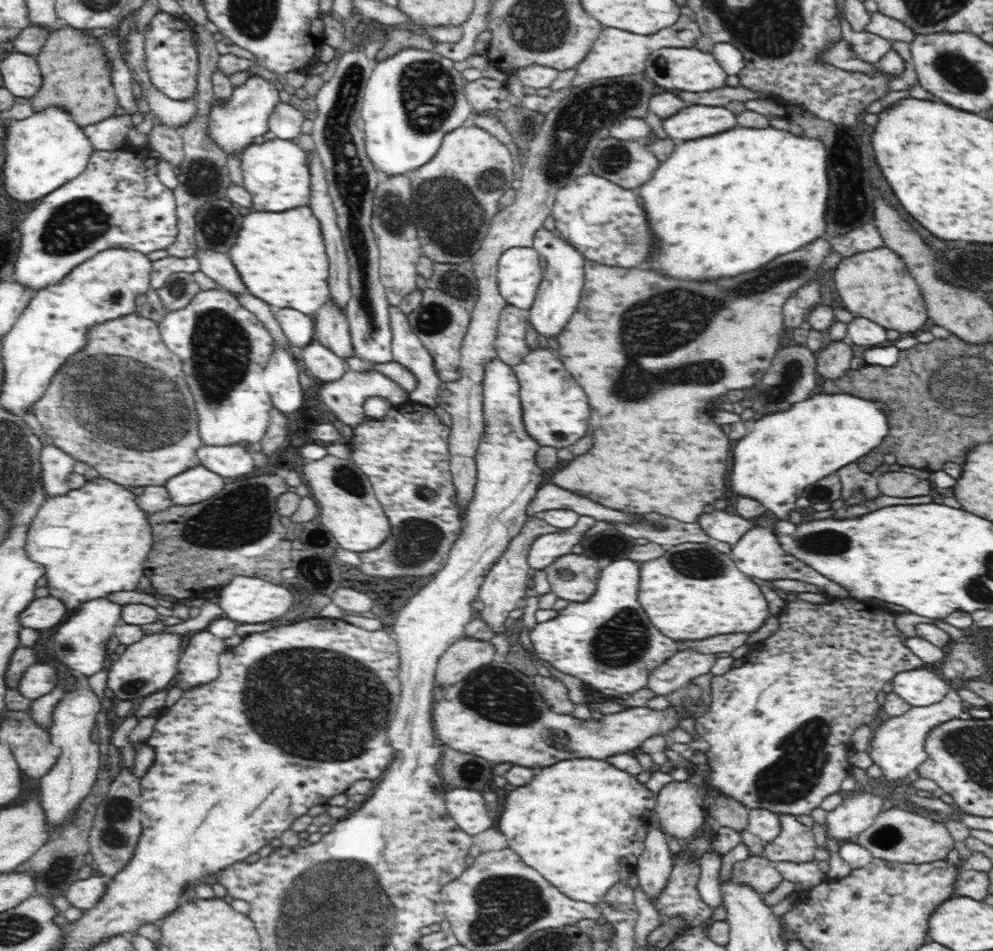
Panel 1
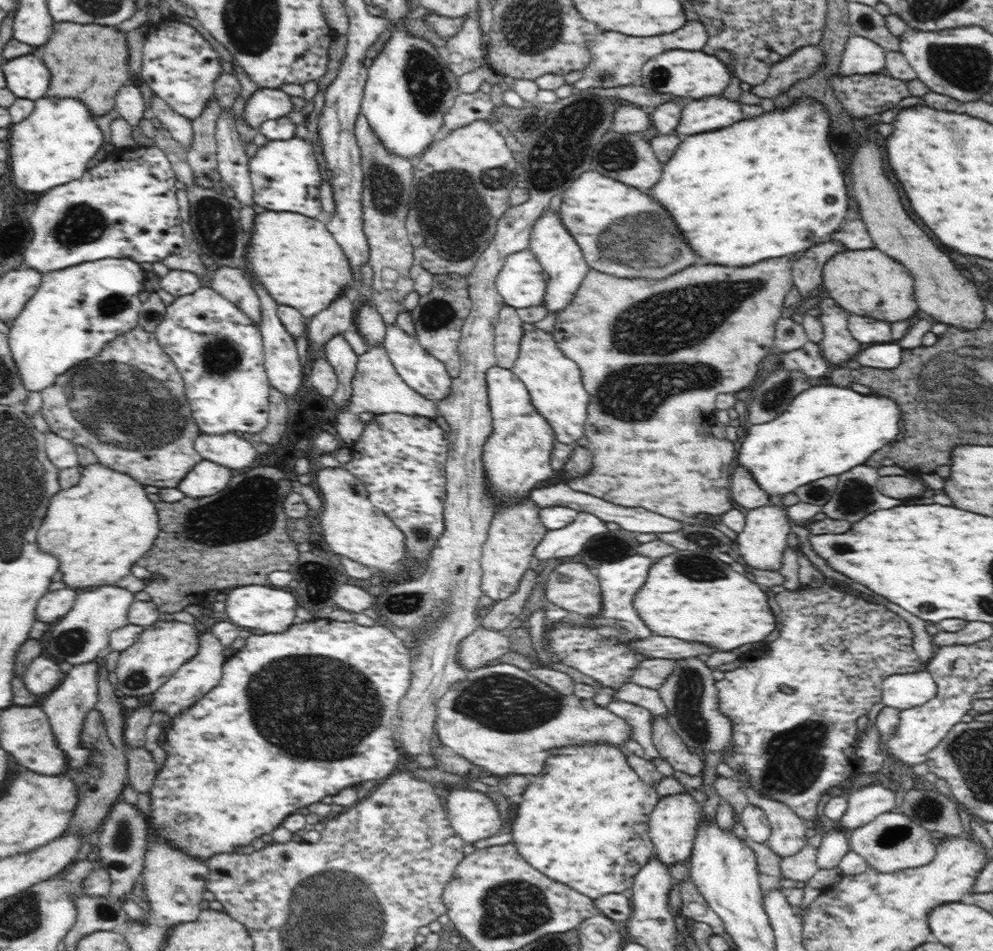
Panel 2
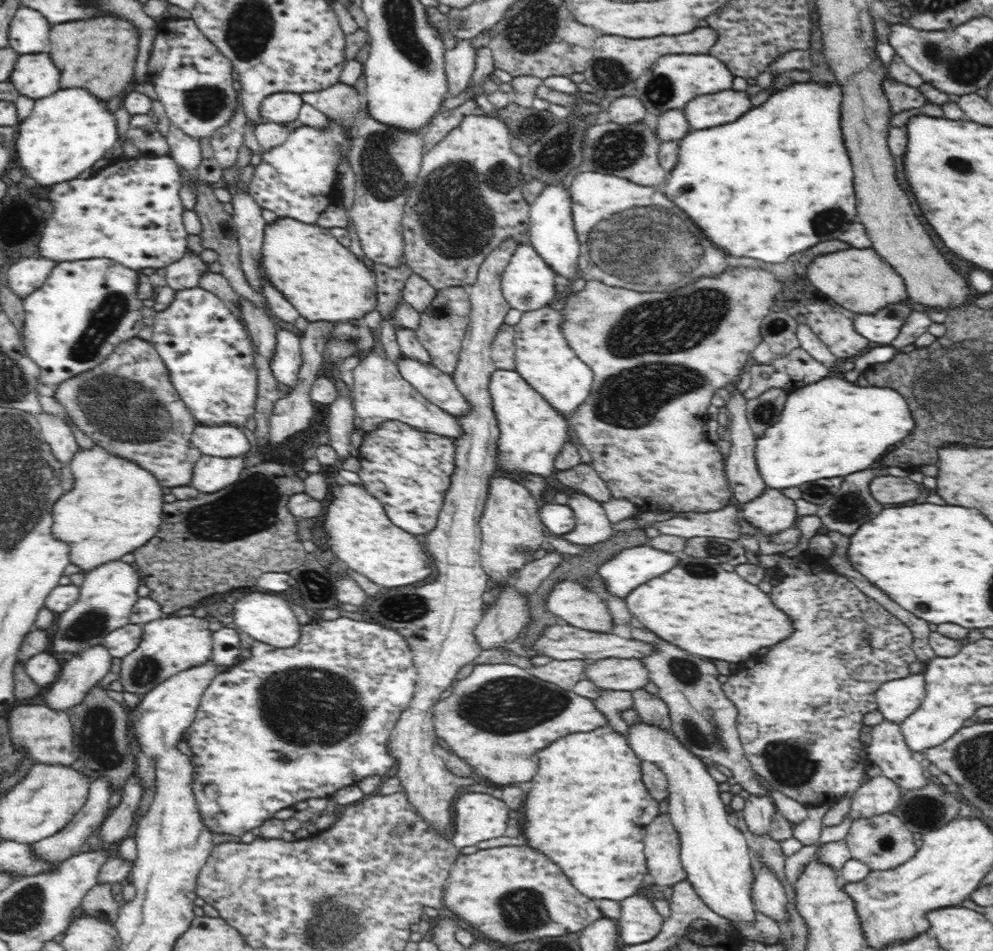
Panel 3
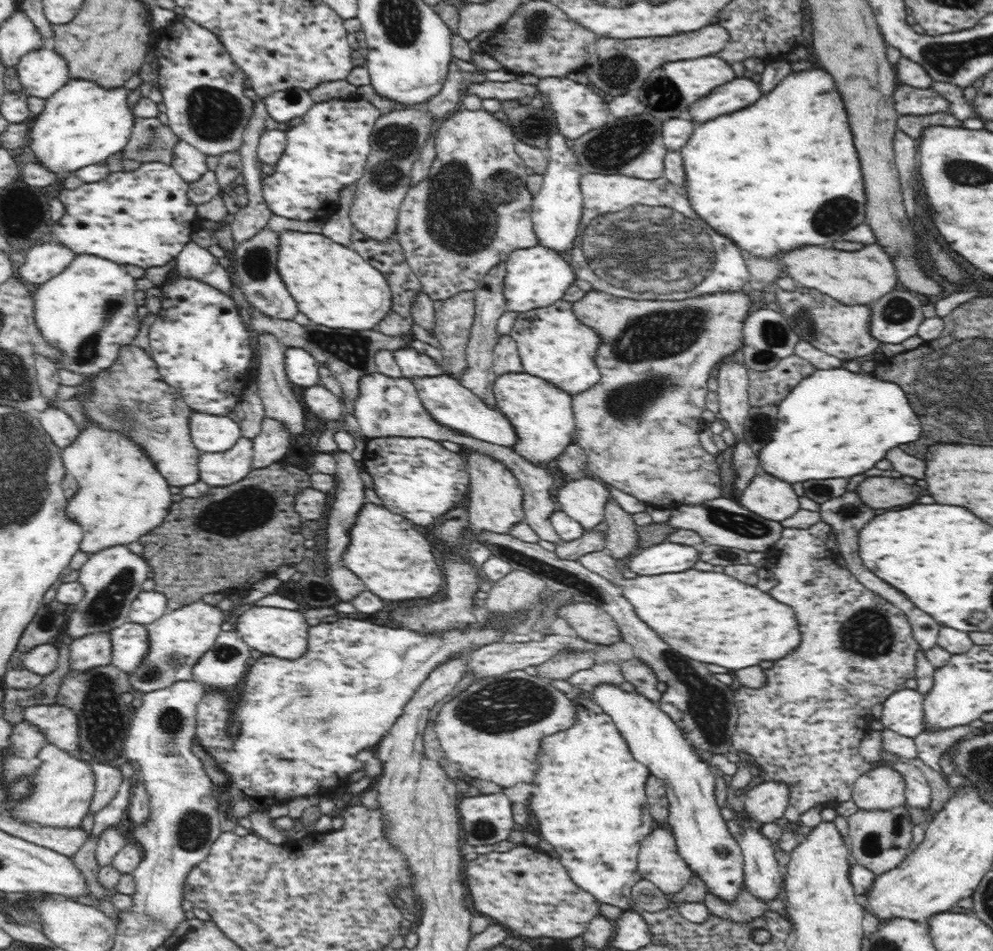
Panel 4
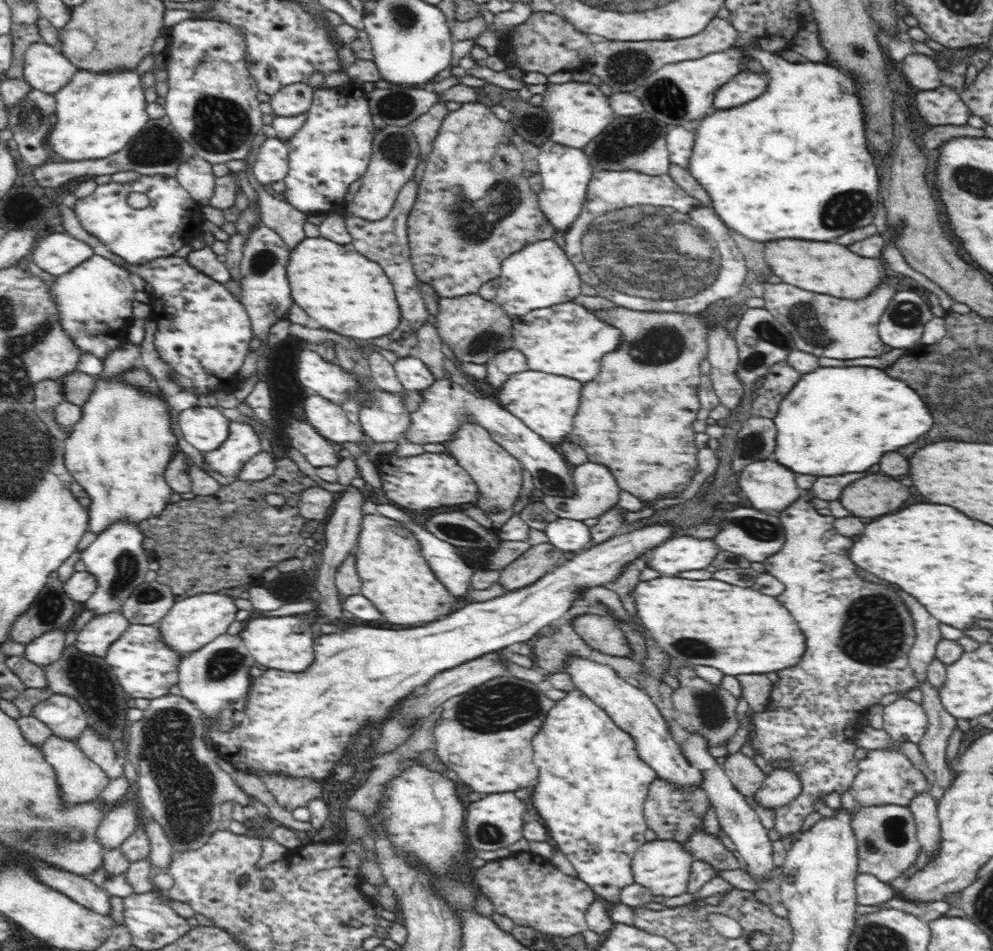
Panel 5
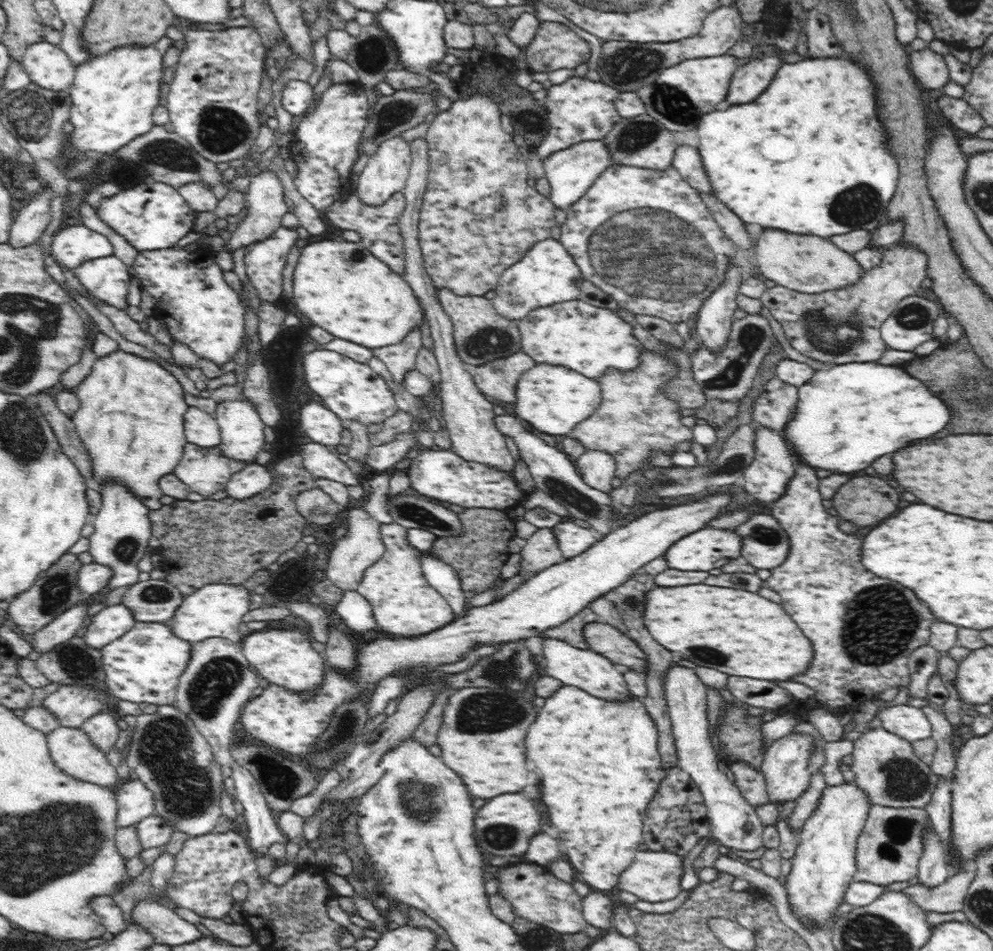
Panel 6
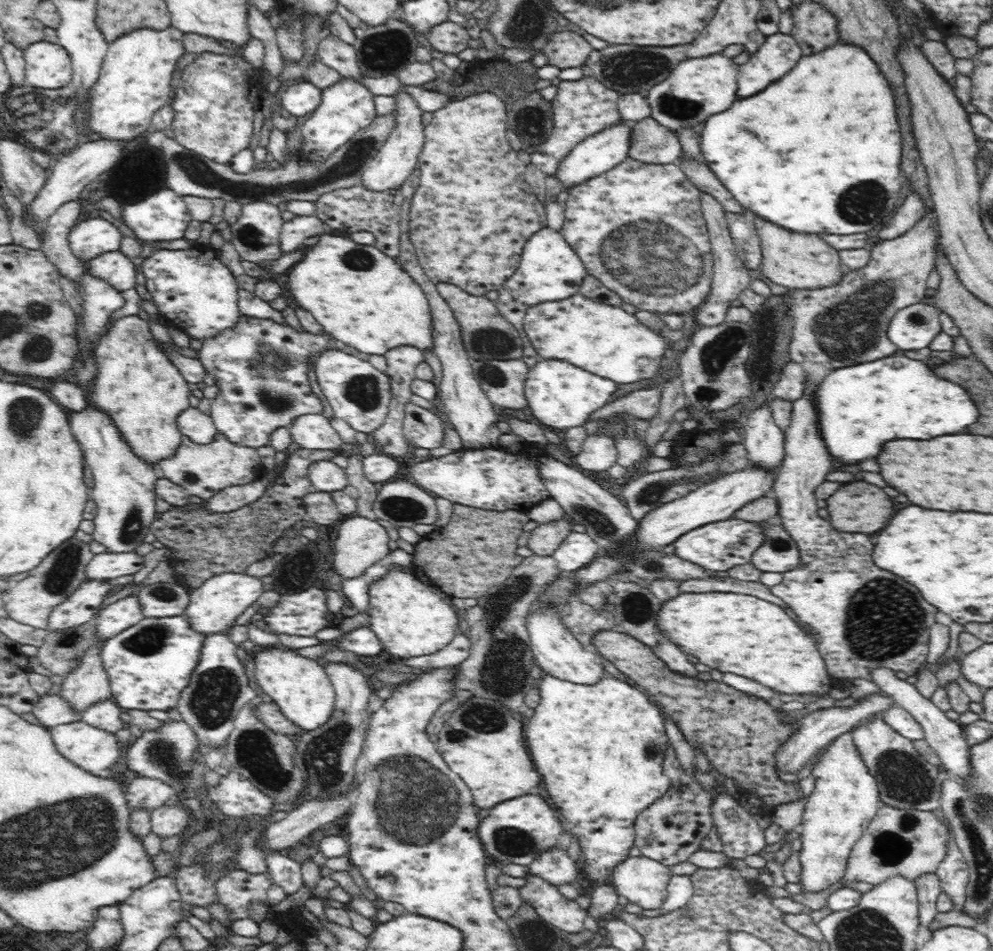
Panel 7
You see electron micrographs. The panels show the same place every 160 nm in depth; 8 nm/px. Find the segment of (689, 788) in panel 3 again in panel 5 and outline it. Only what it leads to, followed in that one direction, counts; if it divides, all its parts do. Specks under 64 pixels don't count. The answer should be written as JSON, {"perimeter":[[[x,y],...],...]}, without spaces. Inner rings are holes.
{"perimeter":[[[570,656],[566,660],[564,672],[572,677],[576,688],[607,712],[608,716],[635,740],[638,756],[655,770],[658,779],[681,786],[681,788],[702,784],[704,780],[702,771],[690,766],[680,749],[679,737],[670,732],[666,719],[662,717],[648,693],[627,683],[624,678],[618,677],[609,665],[596,663],[590,658]],[[702,825],[692,833],[686,844],[682,846],[694,855],[695,860],[704,860],[708,863],[716,871],[716,874],[741,868],[741,863],[733,852],[730,852],[717,836],[706,833]]]}

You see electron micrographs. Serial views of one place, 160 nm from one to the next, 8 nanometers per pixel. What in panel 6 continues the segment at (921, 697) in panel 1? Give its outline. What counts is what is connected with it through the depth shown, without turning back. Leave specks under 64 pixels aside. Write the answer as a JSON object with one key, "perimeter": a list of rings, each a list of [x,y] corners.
{"perimeter":[[[915,702],[892,705],[879,712],[882,727],[888,732],[907,740],[916,742],[931,737],[931,724],[922,712],[921,705]]]}

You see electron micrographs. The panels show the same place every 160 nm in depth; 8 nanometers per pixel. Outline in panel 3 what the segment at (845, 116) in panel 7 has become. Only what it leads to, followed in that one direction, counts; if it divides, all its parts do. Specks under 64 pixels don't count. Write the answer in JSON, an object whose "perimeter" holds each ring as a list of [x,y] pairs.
{"perimeter":[[[811,80],[805,83],[794,83],[782,88],[781,91],[775,90],[765,103],[756,108],[752,107],[746,114],[738,117],[738,120],[722,124],[718,128],[692,130],[679,141],[678,164],[669,172],[670,180],[661,187],[664,196],[677,204],[697,224],[710,242],[730,256],[746,256],[746,258],[756,258],[764,262],[785,262],[788,256],[802,252],[822,240],[838,240],[848,230],[850,224],[857,222],[852,162],[846,152],[846,145],[842,142],[841,102],[842,91],[838,82],[825,84],[825,82]]]}

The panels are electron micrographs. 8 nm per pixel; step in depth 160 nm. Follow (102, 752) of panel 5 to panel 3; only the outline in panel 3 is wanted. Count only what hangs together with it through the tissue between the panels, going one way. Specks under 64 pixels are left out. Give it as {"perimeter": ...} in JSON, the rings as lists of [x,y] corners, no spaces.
{"perimeter":[[[98,776],[91,781],[89,786],[89,794],[87,796],[84,806],[78,811],[74,818],[60,831],[50,836],[49,838],[38,840],[37,843],[32,844],[32,851],[40,857],[40,859],[46,860],[46,863],[52,863],[52,865],[61,865],[75,855],[81,853],[87,847],[85,846],[86,839],[92,835],[93,832],[97,832],[101,826],[103,820],[109,814],[108,800],[110,800],[111,784],[105,776]]]}

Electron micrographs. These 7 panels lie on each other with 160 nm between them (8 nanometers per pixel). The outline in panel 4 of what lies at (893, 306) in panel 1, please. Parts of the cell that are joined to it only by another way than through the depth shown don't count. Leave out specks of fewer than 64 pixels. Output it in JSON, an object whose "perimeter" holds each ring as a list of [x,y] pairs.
{"perimeter":[[[870,244],[858,252],[838,252],[832,248],[820,246],[806,246],[794,252],[786,252],[780,258],[786,262],[790,276],[798,282],[798,286],[816,288],[820,292],[835,298],[838,302],[848,306],[868,304],[892,292],[898,284],[897,274],[890,256],[878,246]]]}

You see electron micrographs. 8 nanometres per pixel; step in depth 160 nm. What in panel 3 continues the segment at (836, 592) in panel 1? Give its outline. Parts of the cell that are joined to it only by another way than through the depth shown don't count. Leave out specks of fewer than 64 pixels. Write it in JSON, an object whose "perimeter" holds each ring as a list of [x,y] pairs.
{"perimeter":[[[768,488],[768,490],[766,490],[759,498],[744,504],[741,513],[750,524],[759,528],[758,535],[770,536],[771,540],[773,540],[774,536],[778,535],[780,532],[794,525],[797,518],[795,501],[782,495],[782,491],[772,490],[772,488]]]}

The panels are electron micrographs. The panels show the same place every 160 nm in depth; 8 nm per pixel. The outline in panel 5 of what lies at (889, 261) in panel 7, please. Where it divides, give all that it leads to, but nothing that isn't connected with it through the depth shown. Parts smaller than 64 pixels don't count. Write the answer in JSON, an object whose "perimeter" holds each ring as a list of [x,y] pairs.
{"perimeter":[[[899,275],[896,277],[886,276],[884,282],[876,290],[872,290],[868,298],[860,298],[860,300],[848,300],[805,291],[785,282],[763,283],[765,289],[763,298],[765,308],[790,332],[792,340],[796,343],[796,349],[818,358],[836,360],[870,358],[870,356],[881,356],[890,349],[880,340],[876,326],[897,291]]]}

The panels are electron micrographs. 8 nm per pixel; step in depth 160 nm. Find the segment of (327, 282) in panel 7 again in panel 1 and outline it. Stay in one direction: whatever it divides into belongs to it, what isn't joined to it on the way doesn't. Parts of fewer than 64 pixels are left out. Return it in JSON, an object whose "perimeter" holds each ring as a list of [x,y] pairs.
{"perimeter":[[[310,206],[284,212],[252,210],[243,216],[238,240],[228,254],[250,294],[268,302],[273,309],[293,308],[314,316],[322,304],[326,304],[329,264],[320,223]]]}

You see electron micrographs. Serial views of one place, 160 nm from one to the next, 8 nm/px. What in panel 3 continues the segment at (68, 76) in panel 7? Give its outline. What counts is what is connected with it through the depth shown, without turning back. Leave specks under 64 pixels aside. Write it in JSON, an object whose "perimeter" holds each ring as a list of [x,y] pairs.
{"perimeter":[[[46,52],[19,55],[9,80],[20,95],[35,101],[60,90],[60,71]]]}

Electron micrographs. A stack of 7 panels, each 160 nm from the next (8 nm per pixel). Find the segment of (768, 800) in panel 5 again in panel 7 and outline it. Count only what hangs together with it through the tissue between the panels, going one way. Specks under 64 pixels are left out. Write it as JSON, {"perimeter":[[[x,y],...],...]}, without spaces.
{"perimeter":[[[874,693],[868,695],[858,701],[852,701],[848,707],[830,707],[827,709],[818,709],[810,714],[806,714],[798,724],[797,729],[789,736],[785,743],[782,743],[775,752],[775,770],[779,774],[779,778],[783,782],[796,782],[802,780],[802,776],[798,774],[800,768],[804,768],[804,764],[817,753],[821,753],[825,749],[824,746],[829,744],[838,736],[850,734],[854,728],[860,724],[866,723],[868,716],[876,713],[887,711],[890,707],[894,707],[892,697],[884,694]]]}

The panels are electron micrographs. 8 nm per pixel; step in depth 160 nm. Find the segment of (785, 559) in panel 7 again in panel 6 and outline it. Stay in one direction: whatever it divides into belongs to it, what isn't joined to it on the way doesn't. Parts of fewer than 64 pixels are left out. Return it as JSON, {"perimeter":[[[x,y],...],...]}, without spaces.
{"perimeter":[[[754,513],[735,529],[741,536],[741,556],[757,569],[776,569],[789,555],[789,538],[770,514]]]}

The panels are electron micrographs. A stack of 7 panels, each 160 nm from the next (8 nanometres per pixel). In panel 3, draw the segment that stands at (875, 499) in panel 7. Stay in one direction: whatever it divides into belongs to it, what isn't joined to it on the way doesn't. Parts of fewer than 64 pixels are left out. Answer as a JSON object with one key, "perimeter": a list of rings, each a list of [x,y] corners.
{"perimeter":[[[878,476],[870,484],[872,496],[882,504],[900,504],[916,500],[920,496],[920,486],[910,478],[896,476]]]}

